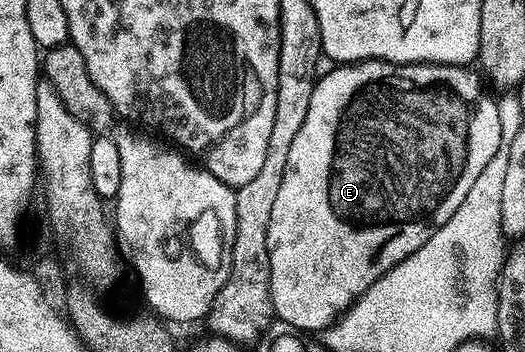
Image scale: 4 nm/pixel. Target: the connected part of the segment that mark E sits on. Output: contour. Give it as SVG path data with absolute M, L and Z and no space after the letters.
M363 60L331 68L334 69L323 80L321 77L315 83L312 103L308 105L308 118L304 118L304 126L300 126L300 134L296 134L292 150L288 150L284 182L280 182L280 194L276 194L268 226L270 293L274 314L281 323L290 324L303 334L321 333L322 329L339 319L354 301L359 300L368 286L388 274L388 270L408 258L408 254L420 250L420 246L424 246L424 242L428 242L428 238L432 238L432 234L440 230L440 226L444 226L444 222L448 222L456 210L460 210L460 202L468 198L468 190L472 190L476 178L480 178L484 166L488 166L492 154L496 154L502 144L497 99L482 89L483 81L479 73L470 72L474 70L469 67L460 64L388 64L384 60Z

